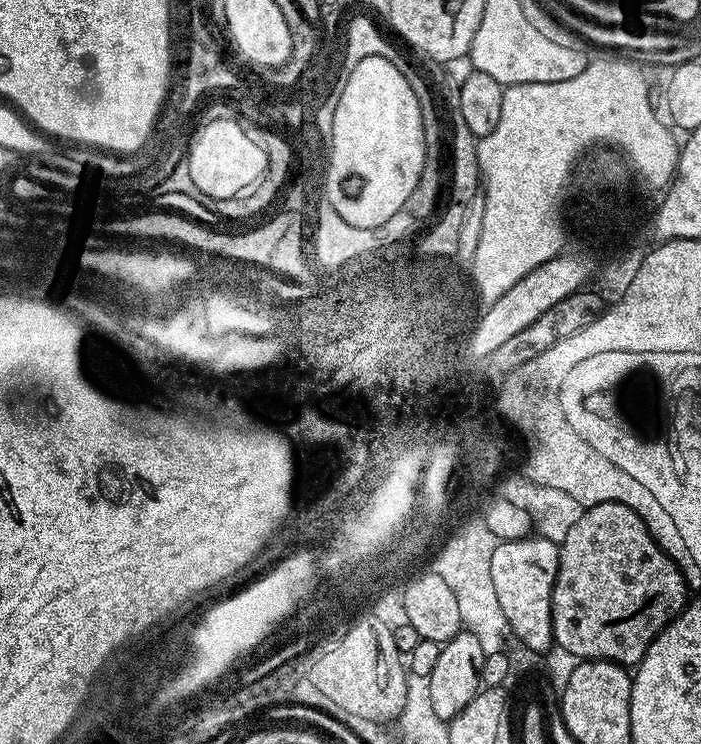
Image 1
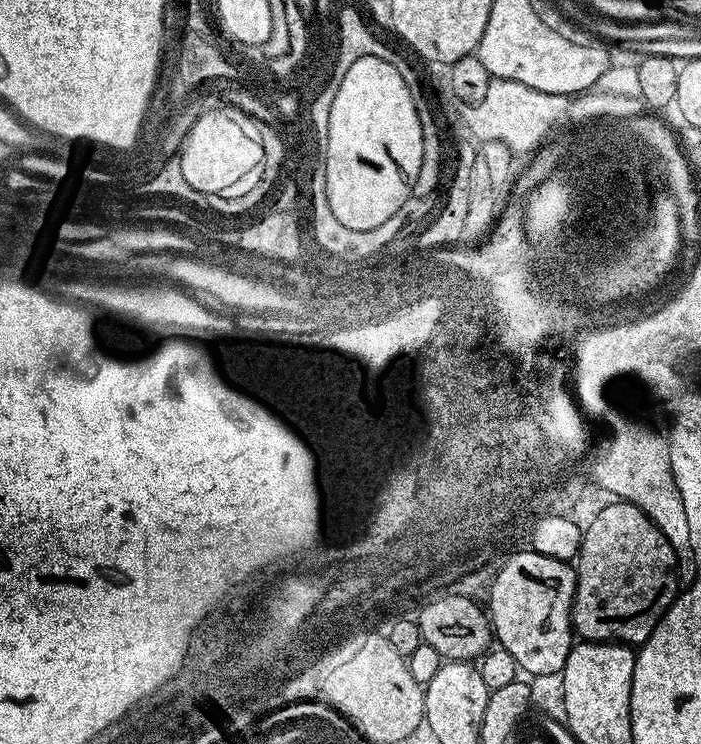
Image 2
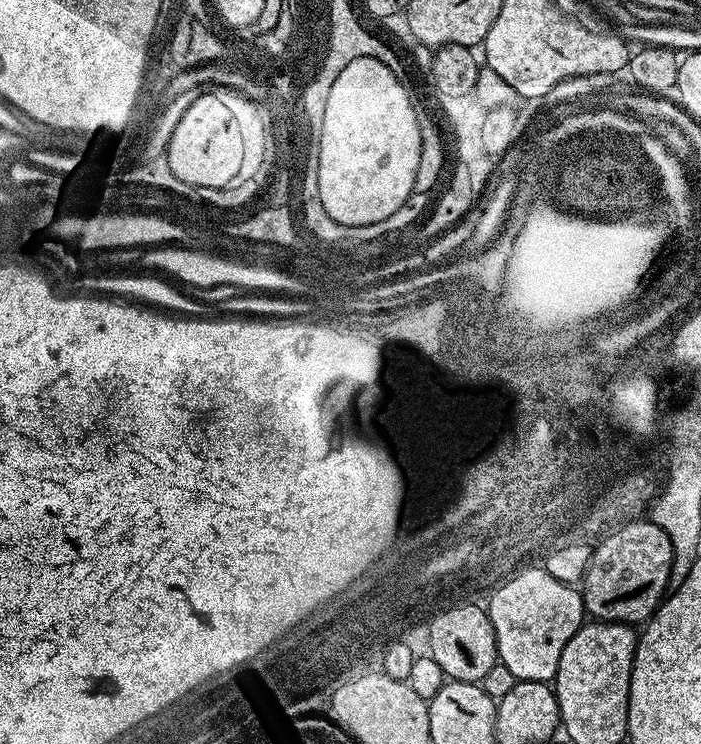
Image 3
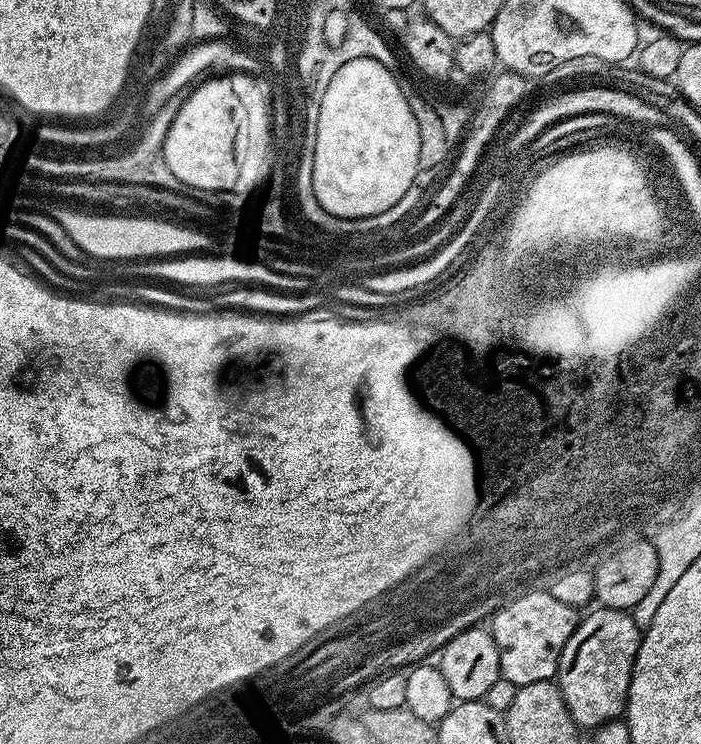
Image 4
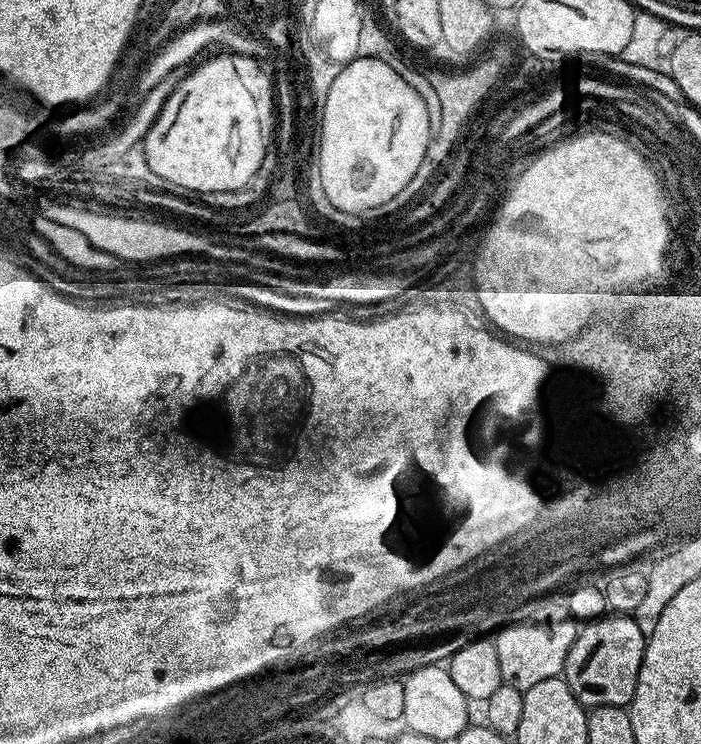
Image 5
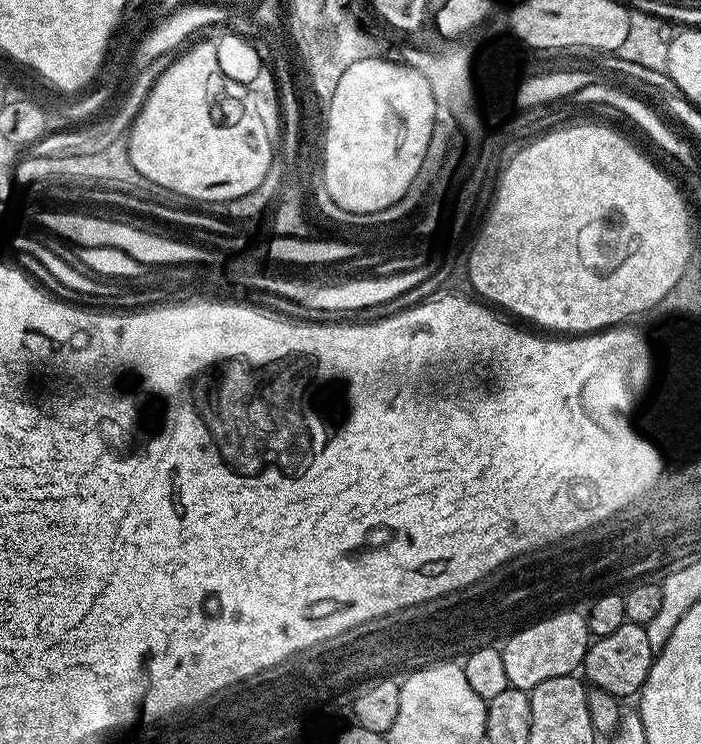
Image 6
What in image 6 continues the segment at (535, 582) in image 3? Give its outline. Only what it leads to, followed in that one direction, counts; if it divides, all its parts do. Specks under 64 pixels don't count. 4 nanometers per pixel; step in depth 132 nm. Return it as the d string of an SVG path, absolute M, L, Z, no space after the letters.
M553 611L535 622L517 627L503 641L502 662L506 665L506 676L511 687L530 690L538 686L538 682L546 682L546 678L571 676L583 665L590 643L585 613L562 611Z

